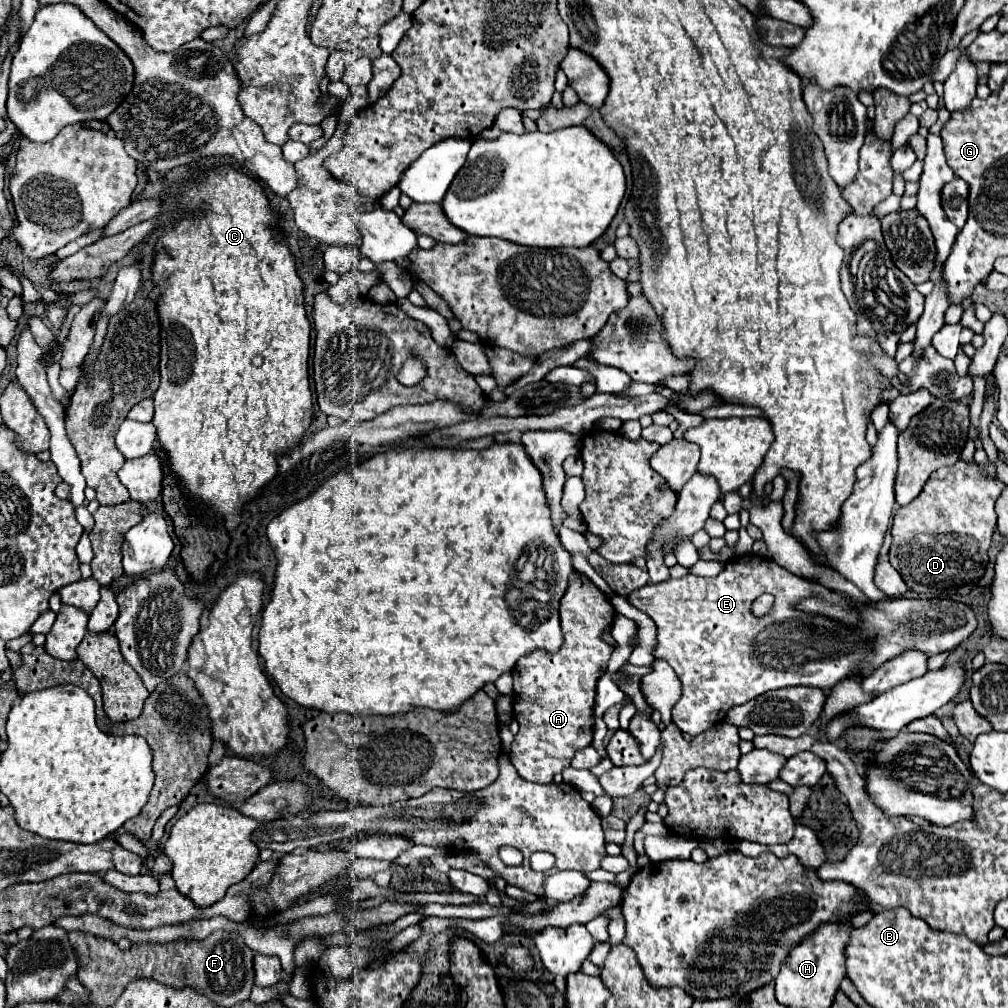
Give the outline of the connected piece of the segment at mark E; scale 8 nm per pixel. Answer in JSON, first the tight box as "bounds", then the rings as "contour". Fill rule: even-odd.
{"bounds":[628,553,978,735],"contour":[[[754,553],[742,555],[740,559],[730,559],[724,569],[716,577],[696,577],[686,575],[680,579],[666,579],[662,583],[648,583],[638,591],[628,595],[628,603],[638,611],[646,613],[656,623],[656,647],[654,657],[664,659],[676,671],[682,683],[682,695],[678,703],[672,707],[672,721],[690,735],[700,735],[718,721],[726,717],[726,713],[742,705],[766,691],[810,685],[820,689],[830,689],[838,681],[850,675],[870,675],[876,665],[882,665],[890,657],[906,649],[918,649],[922,653],[936,655],[942,651],[952,651],[962,641],[974,633],[978,621],[974,609],[960,601],[952,599],[890,599],[882,601],[882,605],[870,603],[862,611],[860,627],[846,627],[844,623],[834,623],[834,619],[824,619],[818,615],[808,615],[794,609],[802,597],[818,595],[824,601],[840,601],[842,595],[836,591],[828,591],[828,587],[816,585],[804,577],[798,577],[784,567],[776,565],[772,559],[758,557]],[[770,593],[774,595],[774,605],[770,613],[762,617],[754,617],[752,603],[758,595]]]}

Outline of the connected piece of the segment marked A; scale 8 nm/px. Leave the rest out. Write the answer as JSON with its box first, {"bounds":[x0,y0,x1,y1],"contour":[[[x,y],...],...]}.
{"bounds":[510,571,614,783],"contour":[[[574,571],[560,601],[560,623],[562,631],[566,631],[566,645],[556,655],[534,651],[522,657],[512,669],[514,719],[520,731],[512,741],[510,761],[526,781],[552,783],[552,775],[570,765],[574,751],[590,745],[598,673],[606,667],[612,653],[612,647],[600,635],[612,619],[614,613],[608,597],[586,575]]]}

